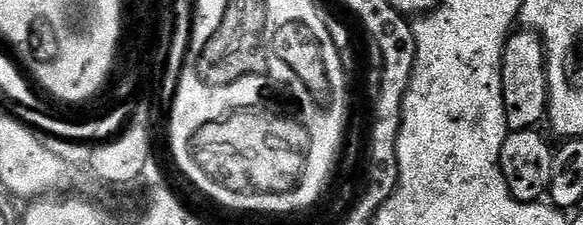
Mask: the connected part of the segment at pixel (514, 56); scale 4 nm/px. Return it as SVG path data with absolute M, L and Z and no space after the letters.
M529 30L518 31L511 31L502 51L504 118L510 132L537 129L538 123L547 119L550 102L550 89L546 87L546 49L542 46L542 37Z

